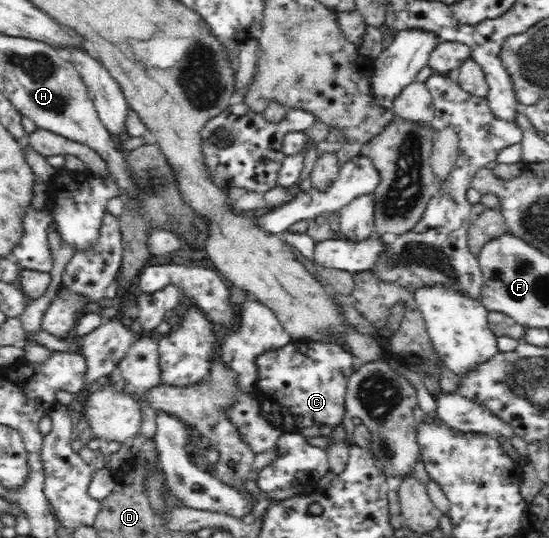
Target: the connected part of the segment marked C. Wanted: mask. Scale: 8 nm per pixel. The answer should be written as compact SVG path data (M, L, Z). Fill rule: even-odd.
M298 340L280 349L264 350L254 359L259 415L284 431L320 425L329 429L344 423L344 395L355 362L338 343L316 340Z

